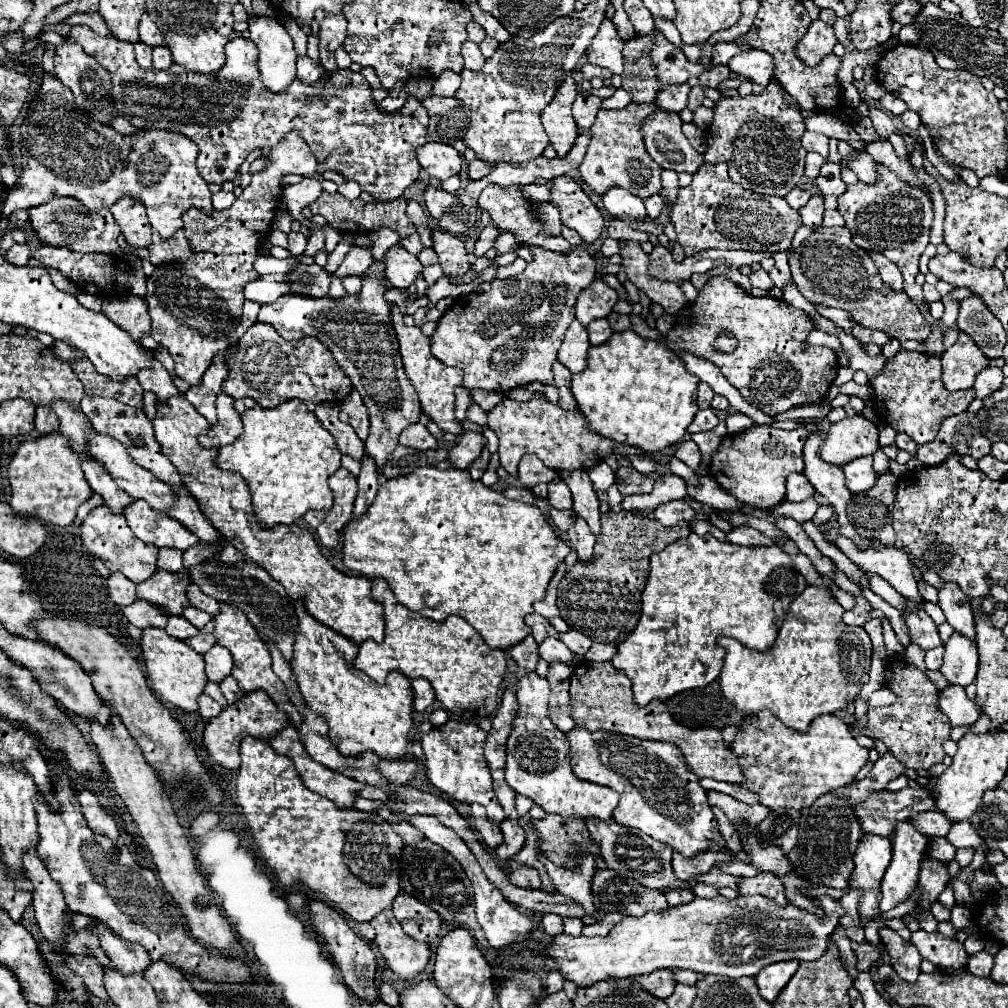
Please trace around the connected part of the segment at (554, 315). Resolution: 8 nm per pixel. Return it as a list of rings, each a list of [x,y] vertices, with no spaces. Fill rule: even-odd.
[[[584,246],[570,248],[566,254],[556,254],[542,248],[530,248],[530,252],[532,260],[516,278],[494,280],[490,292],[472,292],[468,296],[456,298],[452,308],[440,318],[438,328],[430,338],[432,354],[442,364],[460,368],[464,372],[464,386],[468,390],[480,388],[486,392],[508,392],[530,382],[554,384],[552,360],[556,360],[564,332],[576,318],[574,304],[578,292],[596,278],[596,260]]]

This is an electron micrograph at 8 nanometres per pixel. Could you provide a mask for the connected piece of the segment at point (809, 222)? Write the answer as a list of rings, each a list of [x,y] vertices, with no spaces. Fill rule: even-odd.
[[[814,194],[800,210],[802,222],[810,228],[820,228],[822,226],[822,214],[824,214],[824,198],[820,194]]]

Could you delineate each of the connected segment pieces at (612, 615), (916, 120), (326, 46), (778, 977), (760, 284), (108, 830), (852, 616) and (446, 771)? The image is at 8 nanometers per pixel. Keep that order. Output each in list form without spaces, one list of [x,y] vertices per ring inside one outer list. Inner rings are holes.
[[[620,510],[620,512],[604,512],[600,518],[602,524],[602,532],[596,536],[596,546],[594,546],[594,556],[588,562],[580,562],[576,560],[576,564],[566,572],[566,576],[560,580],[558,584],[558,608],[560,608],[560,616],[564,618],[564,622],[572,628],[582,632],[584,636],[588,636],[594,642],[602,642],[602,644],[612,644],[618,646],[620,642],[624,642],[630,632],[634,630],[634,626],[638,624],[640,618],[640,594],[644,590],[646,578],[648,578],[648,566],[650,566],[650,554],[662,550],[664,546],[684,538],[690,534],[689,522],[682,521],[678,526],[662,526],[658,520],[644,516],[640,512],[628,512],[628,510]]]
[[[906,110],[904,114],[900,114],[900,120],[902,120],[902,124],[906,126],[906,128],[910,128],[910,130],[918,130],[920,128],[920,116],[916,116],[916,112],[912,112],[912,110]]]
[[[326,14],[320,24],[320,62],[326,68],[326,72],[338,70],[338,64],[334,60],[336,48],[340,48],[346,40],[346,20],[344,14]]]
[[[788,960],[788,962],[776,962],[768,968],[762,968],[754,978],[760,996],[766,1002],[774,1002],[776,996],[780,994],[780,990],[788,984],[788,980],[798,970],[798,964],[800,964],[798,960]]]
[[[762,268],[750,274],[750,284],[752,284],[754,288],[764,288],[764,290],[770,290],[770,288],[774,286],[772,280],[770,280],[770,276],[768,276],[768,272],[762,270]]]
[[[90,790],[78,792],[78,802],[84,808],[84,816],[86,816],[86,822],[88,822],[92,832],[104,834],[104,836],[110,836],[110,838],[118,838],[116,822],[102,810],[98,798]]]
[[[856,594],[854,598],[856,598],[854,608],[852,608],[852,610],[846,610],[844,616],[842,616],[842,620],[844,620],[844,624],[848,624],[848,626],[864,626],[864,624],[870,620],[870,610],[872,610],[872,606],[870,606],[870,602],[868,602],[862,594]]]
[[[448,720],[440,728],[434,728],[422,736],[420,744],[424,750],[424,768],[426,768],[426,778],[438,790],[446,792],[450,798],[458,802],[482,804],[488,812],[488,820],[500,824],[504,820],[504,814],[492,790],[492,776],[488,772],[488,764],[484,758],[484,740],[486,740],[486,732],[480,730],[476,724]]]

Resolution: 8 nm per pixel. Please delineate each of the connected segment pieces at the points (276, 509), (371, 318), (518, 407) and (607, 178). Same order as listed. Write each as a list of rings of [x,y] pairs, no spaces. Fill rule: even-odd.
[[[288,400],[276,408],[256,404],[240,418],[244,432],[232,444],[218,448],[214,464],[220,470],[236,472],[244,478],[260,526],[290,526],[308,510],[330,510],[332,490],[328,478],[340,468],[340,452],[334,438],[308,412],[304,402]]]
[[[376,228],[368,232],[370,250],[374,262],[362,276],[360,296],[346,294],[342,298],[308,298],[286,294],[274,304],[264,304],[260,308],[258,320],[272,324],[284,340],[300,340],[304,336],[316,336],[336,358],[340,370],[350,378],[352,386],[360,392],[364,406],[370,414],[370,436],[366,440],[366,454],[374,458],[376,466],[382,468],[388,456],[398,446],[398,436],[410,424],[416,424],[422,406],[418,402],[416,390],[406,378],[402,368],[402,358],[398,352],[396,332],[390,322],[392,304],[386,302],[384,284],[384,256],[400,242],[400,236],[390,228]]]
[[[532,396],[526,402],[514,402],[504,398],[494,410],[488,412],[488,428],[494,430],[500,438],[500,464],[510,476],[518,474],[518,462],[524,454],[536,454],[548,468],[556,472],[582,468],[590,470],[594,464],[614,454],[614,442],[588,430],[580,410],[566,412],[544,396]]]
[[[628,104],[622,110],[600,110],[596,122],[590,128],[590,144],[586,148],[586,156],[578,166],[582,180],[590,186],[592,192],[604,194],[608,188],[620,186],[630,190],[634,196],[642,200],[658,194],[662,190],[660,172],[662,168],[650,158],[644,146],[642,122],[646,116],[652,116],[656,104]]]

